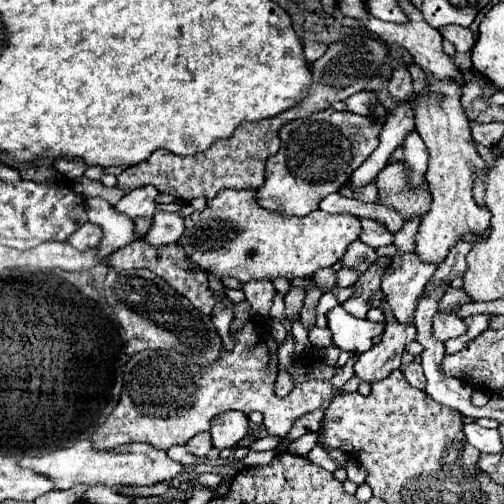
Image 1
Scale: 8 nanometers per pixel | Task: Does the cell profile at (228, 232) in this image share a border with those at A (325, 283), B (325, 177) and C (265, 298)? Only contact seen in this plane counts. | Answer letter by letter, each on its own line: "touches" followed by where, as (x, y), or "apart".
A: touches (320, 268)
B: touches (278, 211)
C: touches (257, 279)

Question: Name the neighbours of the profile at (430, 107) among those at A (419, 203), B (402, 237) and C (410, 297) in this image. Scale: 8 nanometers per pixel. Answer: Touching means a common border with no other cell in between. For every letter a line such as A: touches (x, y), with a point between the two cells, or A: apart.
A: touches (431, 196)
B: touches (417, 232)
C: touches (423, 260)

